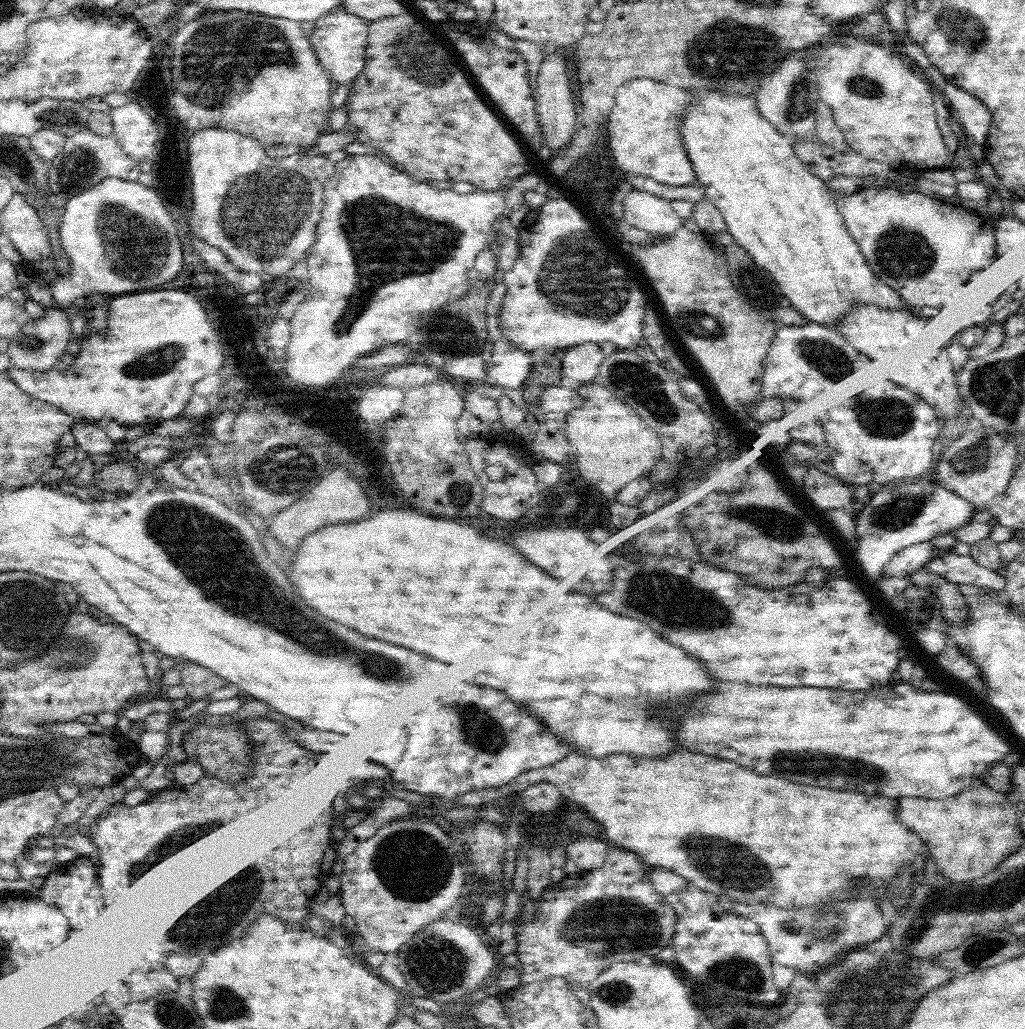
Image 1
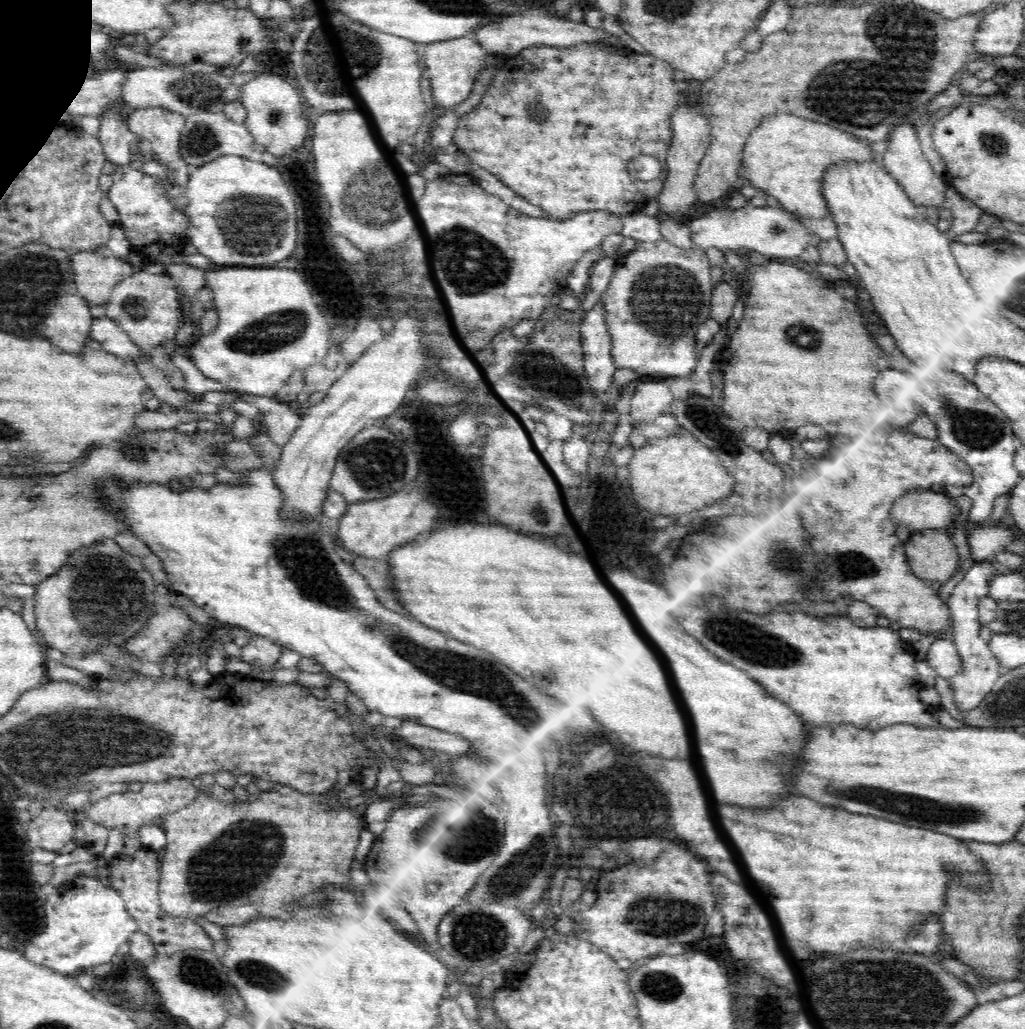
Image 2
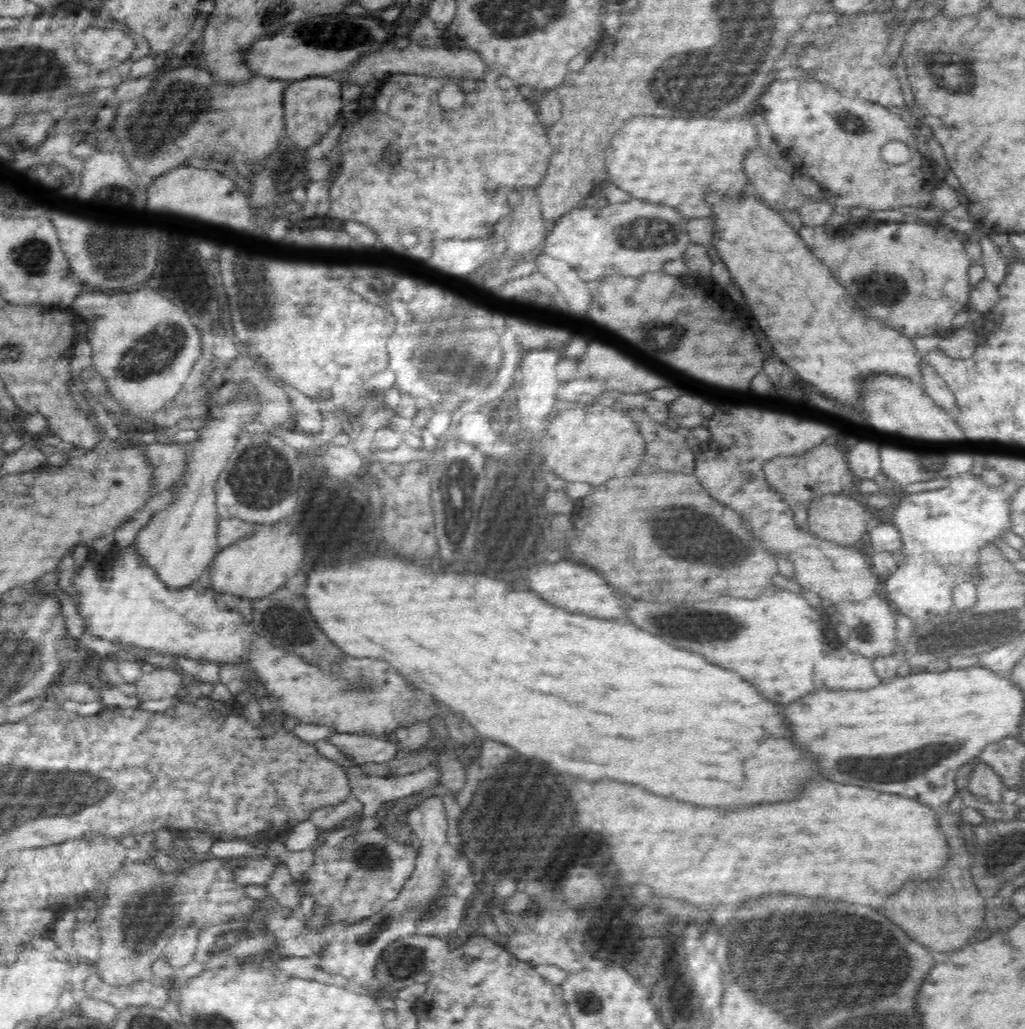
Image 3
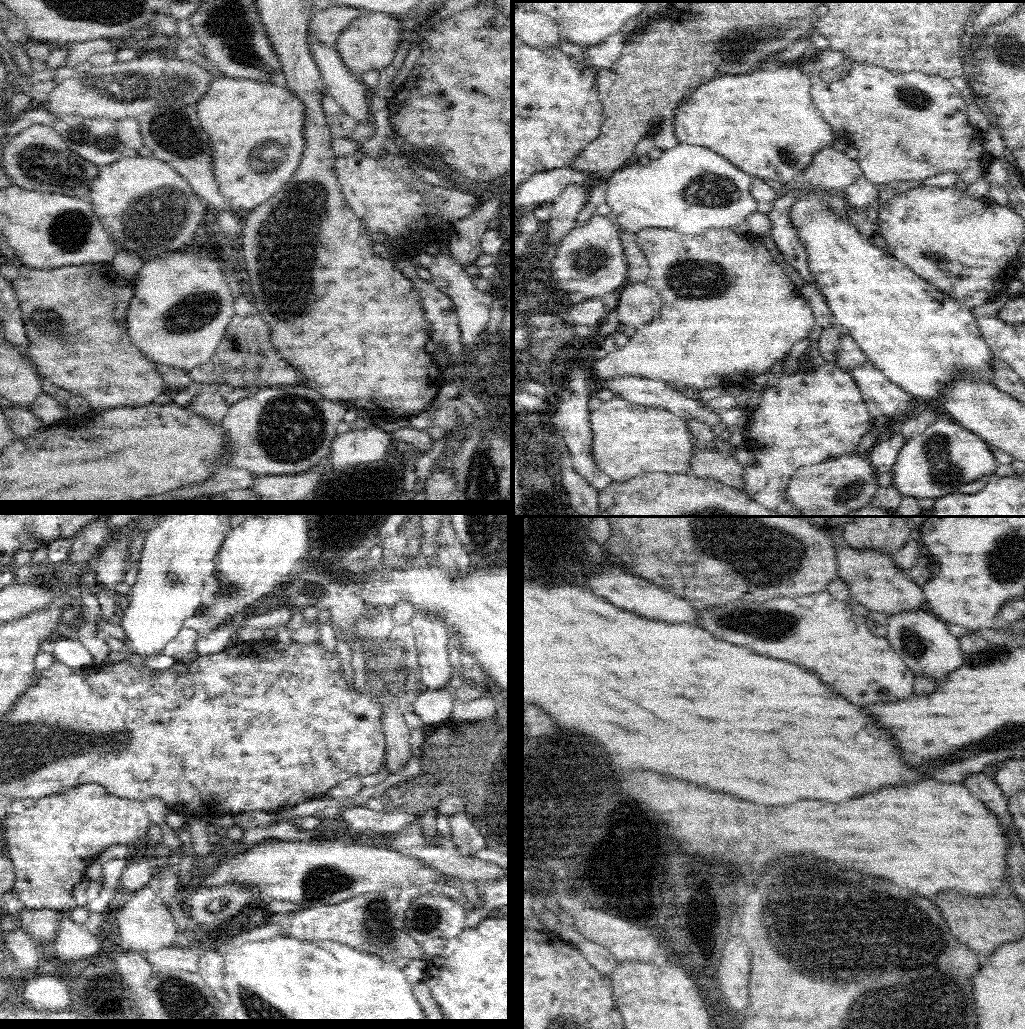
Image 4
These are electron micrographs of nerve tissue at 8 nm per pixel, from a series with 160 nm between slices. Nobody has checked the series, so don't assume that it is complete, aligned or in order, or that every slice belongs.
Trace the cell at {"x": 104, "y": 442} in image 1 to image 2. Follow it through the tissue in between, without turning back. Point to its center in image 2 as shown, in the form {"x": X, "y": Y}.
{"x": 162, "y": 387}

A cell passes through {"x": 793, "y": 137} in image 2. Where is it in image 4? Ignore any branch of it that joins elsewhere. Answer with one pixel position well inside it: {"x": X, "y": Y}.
{"x": 765, "y": 123}

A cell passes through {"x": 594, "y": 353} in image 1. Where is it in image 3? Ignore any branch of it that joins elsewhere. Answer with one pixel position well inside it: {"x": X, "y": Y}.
{"x": 536, "y": 397}

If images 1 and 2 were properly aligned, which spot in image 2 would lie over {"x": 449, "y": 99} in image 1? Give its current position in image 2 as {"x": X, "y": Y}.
{"x": 542, "y": 126}

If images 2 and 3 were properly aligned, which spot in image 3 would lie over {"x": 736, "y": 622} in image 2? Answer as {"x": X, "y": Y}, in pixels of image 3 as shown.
{"x": 642, "y": 592}

